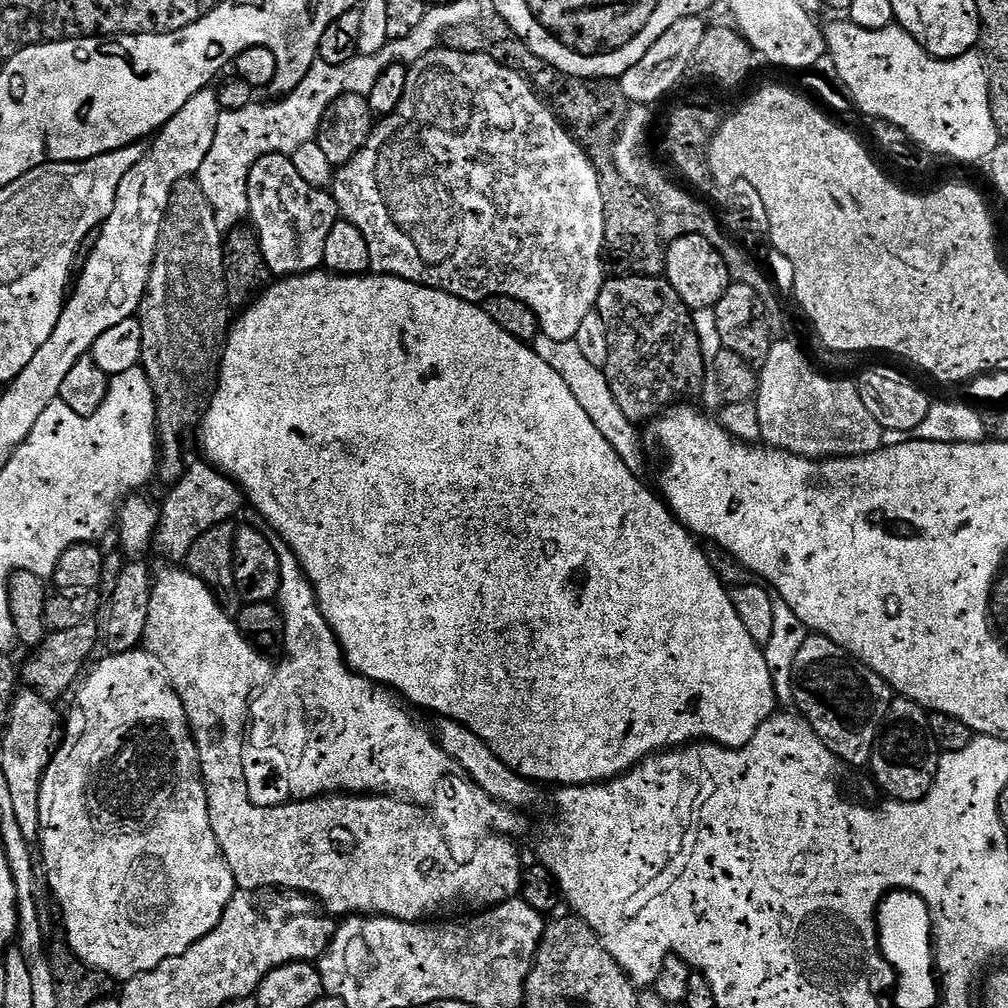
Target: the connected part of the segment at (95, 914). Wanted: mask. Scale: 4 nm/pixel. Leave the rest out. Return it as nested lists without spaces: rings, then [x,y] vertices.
[[[147,650],[117,652],[105,657],[105,660],[91,665],[92,673],[90,668],[79,685],[81,688],[76,696],[76,717],[72,720],[76,736],[69,740],[67,737],[66,742],[61,743],[44,772],[44,781],[40,787],[38,852],[39,855],[40,852],[44,855],[44,872],[48,875],[48,884],[52,887],[53,898],[60,903],[61,914],[64,915],[63,935],[68,947],[89,968],[104,972],[117,982],[127,982],[138,974],[154,970],[154,966],[166,962],[166,958],[186,954],[186,950],[190,950],[194,942],[206,938],[206,934],[210,934],[210,930],[218,926],[226,906],[237,895],[238,889],[234,874],[224,861],[222,850],[214,838],[214,830],[210,826],[208,799],[204,781],[200,779],[200,761],[196,758],[196,744],[188,728],[184,707],[176,691],[172,689],[162,662],[158,662],[158,658]]]

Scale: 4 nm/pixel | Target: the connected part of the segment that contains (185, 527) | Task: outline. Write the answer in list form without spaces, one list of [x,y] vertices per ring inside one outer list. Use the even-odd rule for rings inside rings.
[[[199,462],[200,464],[189,463],[185,467],[182,478],[178,483],[171,485],[167,489],[168,497],[161,503],[158,508],[158,523],[156,526],[156,534],[154,537],[155,551],[160,551],[168,562],[184,562],[187,561],[190,550],[194,546],[194,542],[198,542],[198,538],[202,538],[202,534],[206,534],[206,530],[214,530],[214,526],[229,523],[240,512],[240,507],[245,507],[246,497],[240,491],[240,485],[236,481],[230,479],[226,473],[221,472],[219,468],[207,462]]]

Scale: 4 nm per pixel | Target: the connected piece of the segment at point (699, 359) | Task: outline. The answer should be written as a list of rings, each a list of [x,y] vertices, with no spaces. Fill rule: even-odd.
[[[616,274],[616,277],[605,279],[604,285],[600,288],[600,293],[596,299],[595,312],[602,318],[602,326],[606,326],[606,346],[608,347],[608,357],[604,363],[603,370],[606,378],[610,382],[610,394],[614,394],[614,402],[618,402],[618,410],[627,420],[633,422],[647,422],[673,407],[681,398],[688,398],[691,392],[699,393],[706,379],[706,356],[700,349],[700,336],[696,333],[696,324],[692,321],[693,313],[678,298],[674,286],[668,284],[667,279],[660,276],[634,276],[631,274]]]

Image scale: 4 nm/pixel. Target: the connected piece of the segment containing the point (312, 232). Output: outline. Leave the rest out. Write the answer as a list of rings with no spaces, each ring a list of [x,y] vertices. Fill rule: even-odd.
[[[275,152],[254,162],[246,181],[248,216],[261,246],[262,258],[276,278],[301,276],[323,265],[326,237],[338,219],[335,200],[323,187],[303,180],[294,170],[291,155]]]

